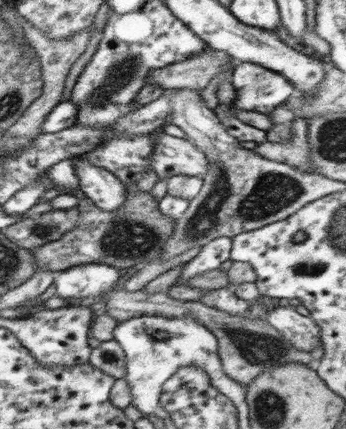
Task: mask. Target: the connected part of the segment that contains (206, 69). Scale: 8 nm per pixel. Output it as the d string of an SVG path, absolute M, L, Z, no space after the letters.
M204 49L200 54L191 56L182 62L150 71L145 78L147 84L156 84L164 89L191 88L202 91L210 79L222 72L222 65L228 64L228 56L220 57L216 52Z

